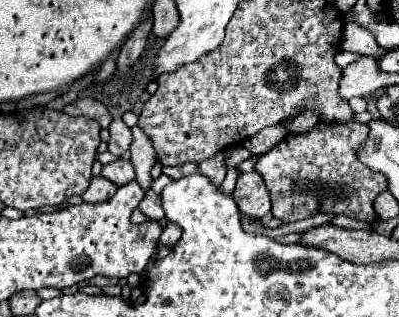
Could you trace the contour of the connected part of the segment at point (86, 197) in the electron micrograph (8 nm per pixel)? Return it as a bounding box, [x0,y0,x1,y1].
[81,175,117,203]

